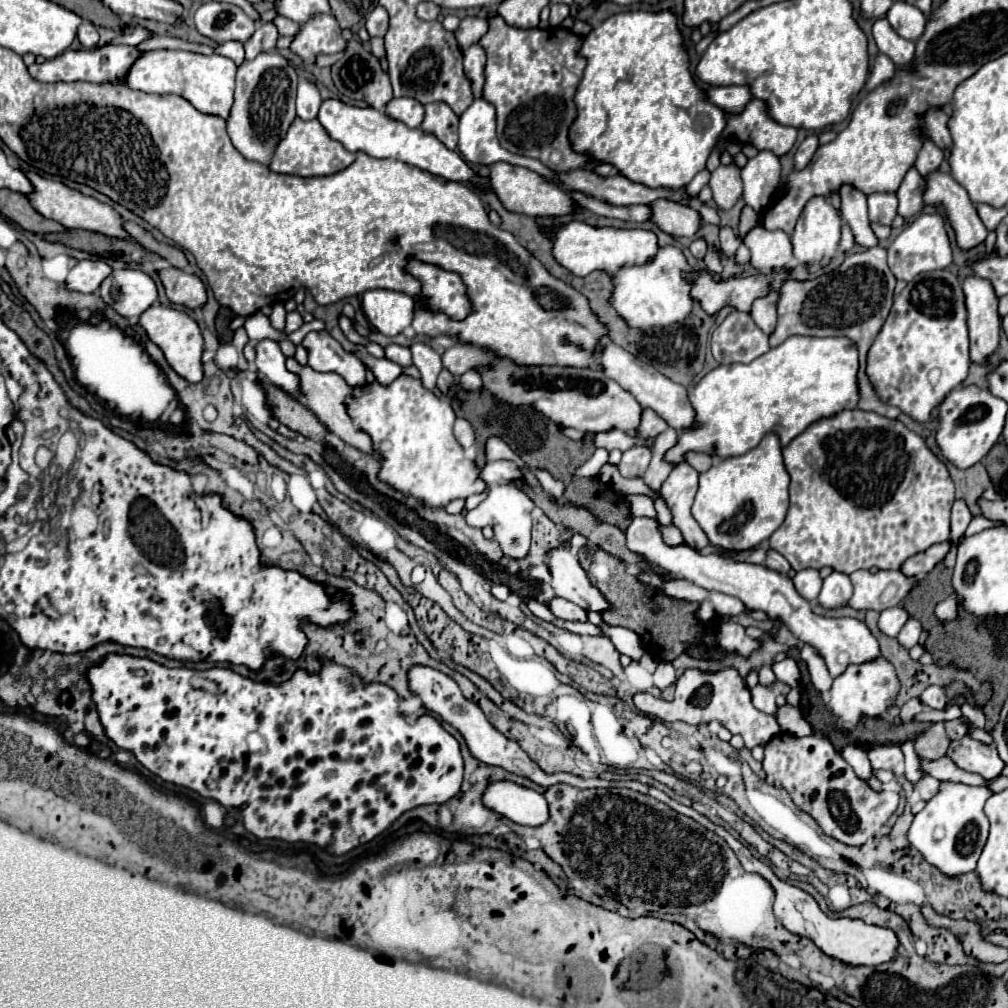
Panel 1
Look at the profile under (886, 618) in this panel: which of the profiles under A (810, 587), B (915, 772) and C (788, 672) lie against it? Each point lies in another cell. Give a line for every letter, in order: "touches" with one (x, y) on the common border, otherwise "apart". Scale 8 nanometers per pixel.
A: apart
B: apart
C: apart

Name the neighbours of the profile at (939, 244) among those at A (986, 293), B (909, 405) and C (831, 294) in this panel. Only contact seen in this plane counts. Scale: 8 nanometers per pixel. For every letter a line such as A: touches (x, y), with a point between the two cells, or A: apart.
A: apart
B: touches (928, 271)
C: touches (887, 264)

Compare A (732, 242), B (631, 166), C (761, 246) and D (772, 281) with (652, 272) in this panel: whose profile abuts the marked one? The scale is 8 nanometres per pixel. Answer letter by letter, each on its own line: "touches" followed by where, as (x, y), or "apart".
A: apart
B: apart
C: apart
D: touches (692, 286)

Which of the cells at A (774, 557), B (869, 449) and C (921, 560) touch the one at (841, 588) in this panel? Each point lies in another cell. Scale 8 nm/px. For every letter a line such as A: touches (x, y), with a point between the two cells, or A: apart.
A: apart
B: touches (842, 572)
C: apart

